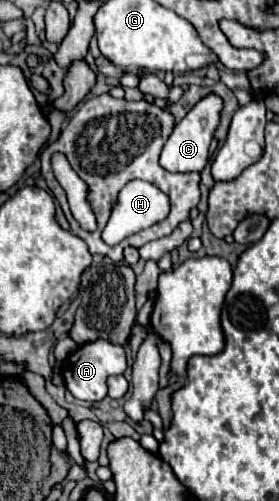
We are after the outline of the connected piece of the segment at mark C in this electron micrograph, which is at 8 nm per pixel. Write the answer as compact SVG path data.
M209 93L205 97L201 97L193 109L175 125L173 133L169 135L163 151L161 151L161 159L159 163L167 169L167 171L203 171L203 167L209 161L209 145L213 141L213 133L219 127L221 121L221 109L223 109L223 99L217 93Z

